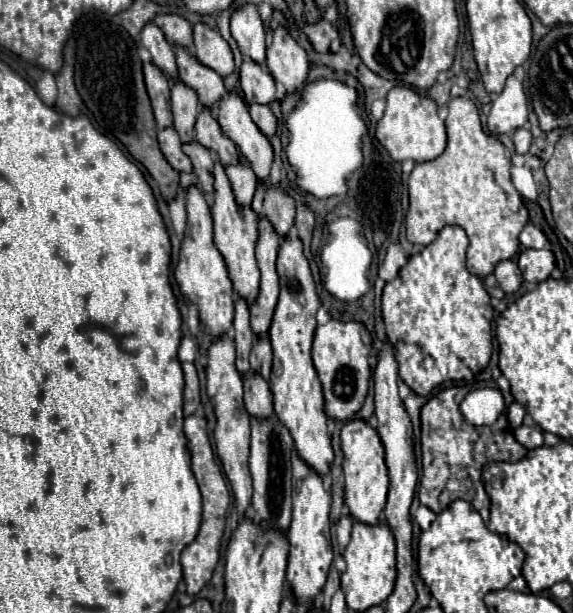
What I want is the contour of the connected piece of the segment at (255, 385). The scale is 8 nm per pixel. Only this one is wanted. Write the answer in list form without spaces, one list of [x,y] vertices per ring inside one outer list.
[[[248,373],[244,379],[244,411],[250,419],[268,419],[274,413],[270,387],[254,373]]]

